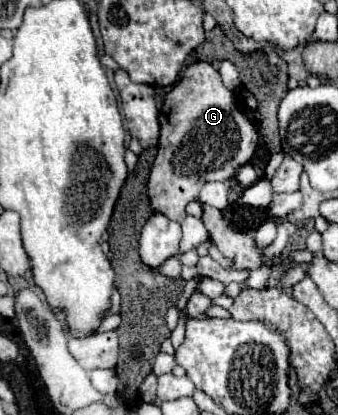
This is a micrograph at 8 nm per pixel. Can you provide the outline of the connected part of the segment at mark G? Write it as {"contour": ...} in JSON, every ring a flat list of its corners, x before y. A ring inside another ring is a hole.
{"contour":[[193,63,189,65,181,79,173,85,173,89,167,93,163,109,163,117,167,119,167,125,161,125,161,137,159,137,159,153,149,173,147,193,151,199,151,205,157,213,163,213,165,217,173,221,185,219,185,205,189,201,195,201,199,195,199,189,205,181,227,181,235,175,235,169,249,163,249,159,255,153,257,147,257,129,247,119,247,115,237,107,233,91,229,91,223,83,219,73,209,63]]}

